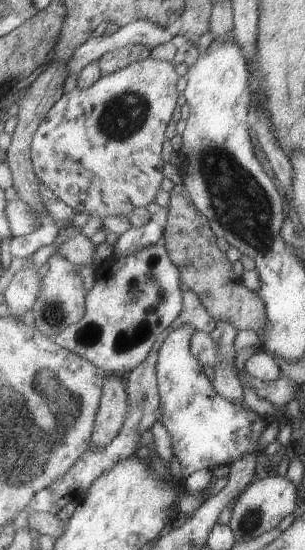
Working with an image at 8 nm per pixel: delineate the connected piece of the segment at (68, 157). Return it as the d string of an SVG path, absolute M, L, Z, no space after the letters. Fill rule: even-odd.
M153 57L143 59L136 65L130 65L126 68L121 68L113 74L102 76L89 88L76 88L67 94L63 94L61 98L51 107L47 112L47 116L40 122L31 143L32 162L35 174L40 183L43 183L51 190L59 200L63 200L65 204L73 208L77 213L84 213L85 216L97 216L98 218L107 218L107 216L127 216L129 212L138 209L139 207L146 207L151 202L155 202L157 193L161 189L163 182L163 167L164 160L162 158L163 142L167 137L165 130L167 124L171 121L173 110L177 108L177 80L180 76L175 71L175 65L171 62L155 60Z

